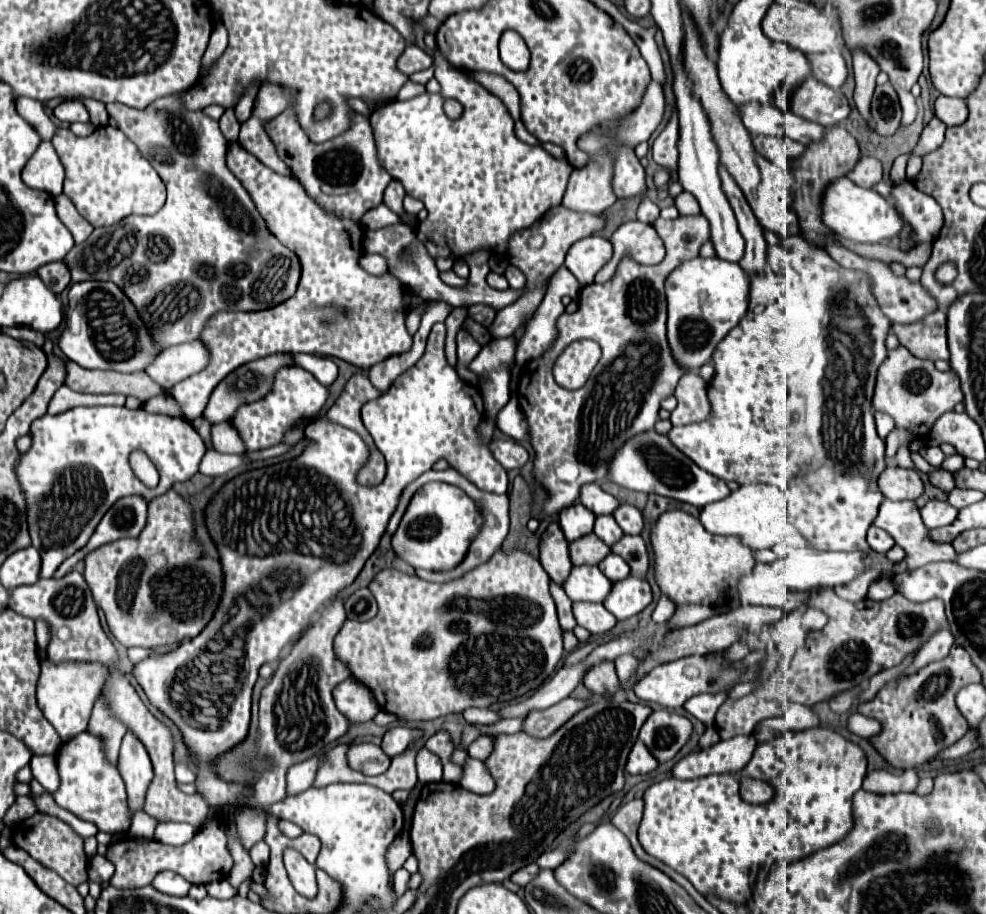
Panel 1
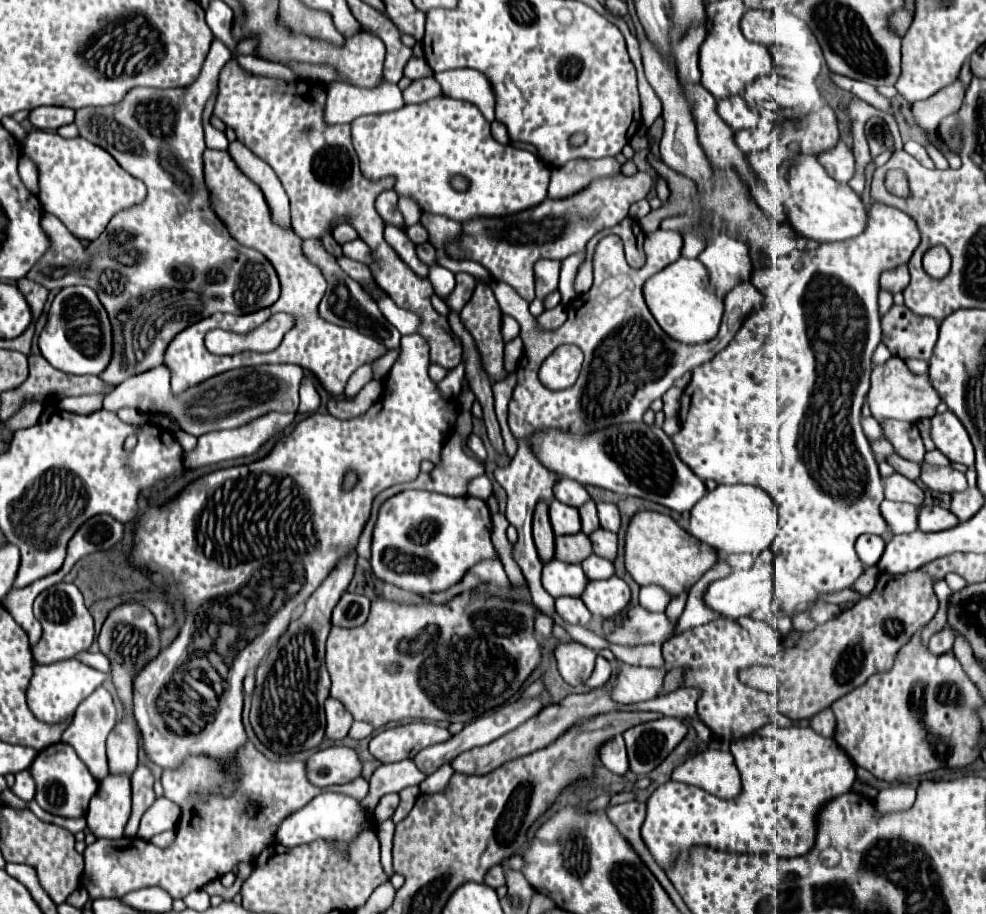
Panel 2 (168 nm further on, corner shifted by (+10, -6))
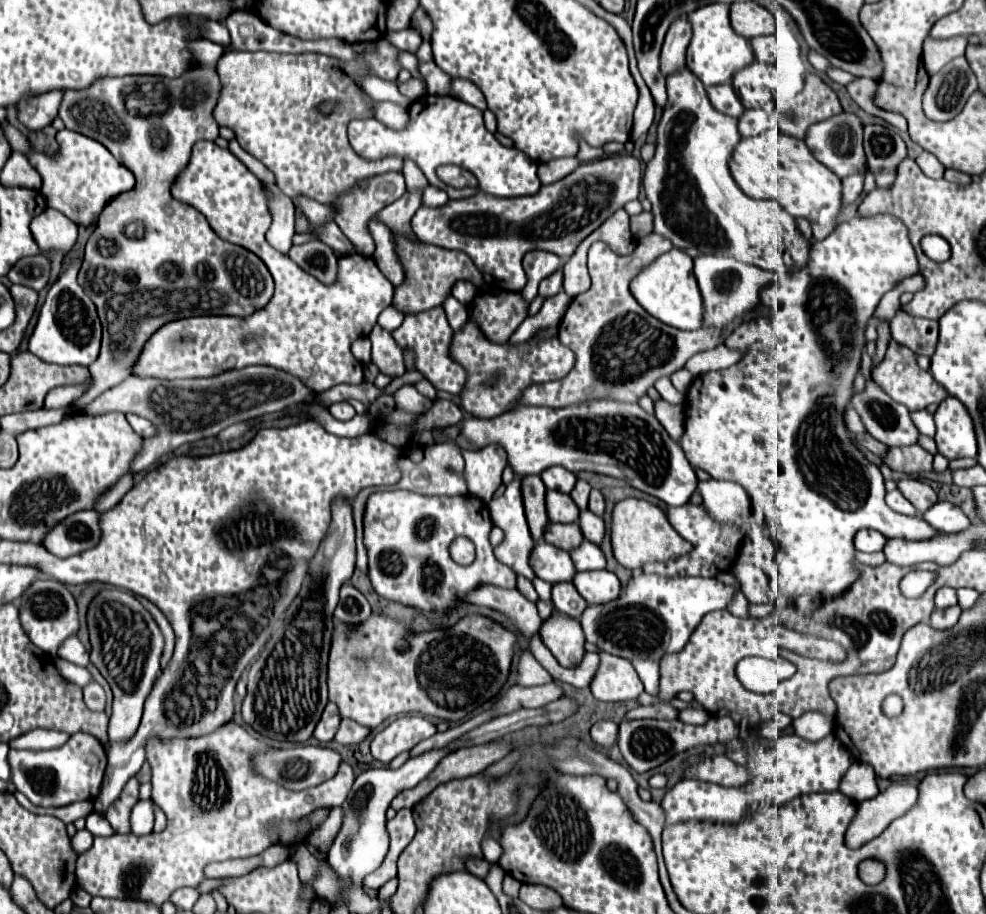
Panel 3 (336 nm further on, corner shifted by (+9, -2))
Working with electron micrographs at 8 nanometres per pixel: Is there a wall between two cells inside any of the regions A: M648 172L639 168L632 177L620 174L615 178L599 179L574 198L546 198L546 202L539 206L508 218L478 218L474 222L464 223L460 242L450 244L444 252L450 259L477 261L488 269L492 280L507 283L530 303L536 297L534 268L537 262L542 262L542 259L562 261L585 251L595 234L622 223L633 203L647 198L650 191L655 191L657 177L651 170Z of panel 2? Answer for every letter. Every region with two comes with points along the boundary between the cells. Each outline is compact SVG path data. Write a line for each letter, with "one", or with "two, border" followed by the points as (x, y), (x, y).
A: one

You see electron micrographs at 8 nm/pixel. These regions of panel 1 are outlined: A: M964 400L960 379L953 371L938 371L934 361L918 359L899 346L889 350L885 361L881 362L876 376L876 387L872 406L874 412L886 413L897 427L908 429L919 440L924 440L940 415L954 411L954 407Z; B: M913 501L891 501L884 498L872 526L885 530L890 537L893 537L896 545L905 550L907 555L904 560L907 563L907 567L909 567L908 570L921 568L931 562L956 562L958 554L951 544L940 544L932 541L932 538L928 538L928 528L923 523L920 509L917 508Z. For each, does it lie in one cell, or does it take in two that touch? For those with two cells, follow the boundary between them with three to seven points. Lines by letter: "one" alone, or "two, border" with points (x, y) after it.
A: one
B: one

